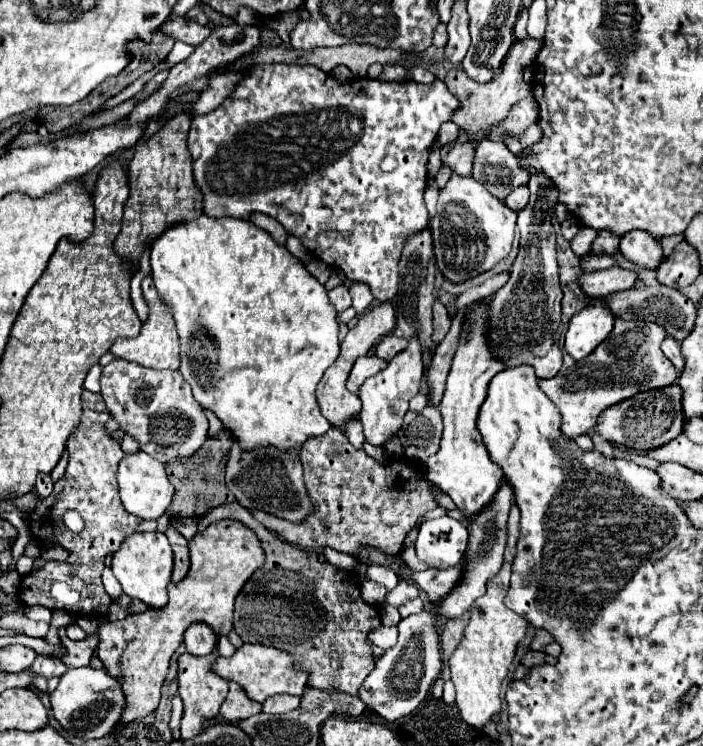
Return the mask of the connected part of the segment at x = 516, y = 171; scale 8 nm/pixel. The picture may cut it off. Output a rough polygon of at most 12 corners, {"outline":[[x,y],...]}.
{"outline":[[479,141],[471,175],[499,199],[529,181],[501,143]]}

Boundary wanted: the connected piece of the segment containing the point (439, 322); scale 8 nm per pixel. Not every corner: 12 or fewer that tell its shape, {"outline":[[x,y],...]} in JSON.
{"outline":[[441,301],[433,305],[433,341],[439,345],[451,327]]}

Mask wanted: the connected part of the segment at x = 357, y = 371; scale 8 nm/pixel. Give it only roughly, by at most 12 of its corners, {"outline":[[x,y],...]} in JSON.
{"outline":[[377,355],[359,357],[347,381],[347,389],[357,393],[365,379],[387,367]]}

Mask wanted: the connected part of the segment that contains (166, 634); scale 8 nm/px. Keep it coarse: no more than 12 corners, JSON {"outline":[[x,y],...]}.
{"outline":[[233,519],[189,543],[165,607],[99,623],[97,657],[125,685],[121,723],[157,709],[193,621],[233,629],[235,599],[265,565]]}

